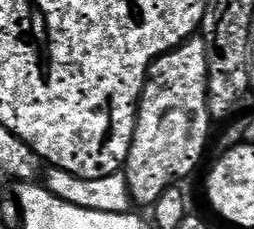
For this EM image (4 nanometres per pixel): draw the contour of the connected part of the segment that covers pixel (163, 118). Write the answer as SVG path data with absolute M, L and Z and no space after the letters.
M197 35L189 37L188 40L180 42L177 49L172 49L169 53L163 53L161 57L156 58L156 62L148 67L148 79L143 82L142 92L140 94L140 107L136 110L136 119L132 131L132 146L128 152L128 160L122 170L128 179L129 195L131 200L138 206L151 207L171 185L183 182L183 177L188 177L200 165L200 160L204 157L204 148L208 145L208 128L214 125L214 118L208 114L208 48L204 42L203 36Z

